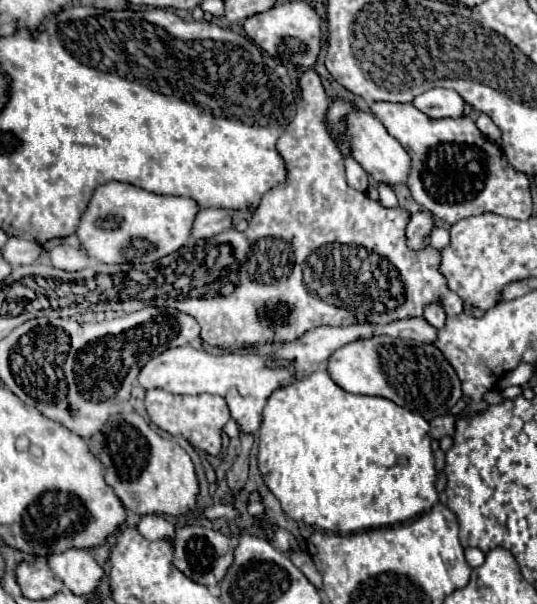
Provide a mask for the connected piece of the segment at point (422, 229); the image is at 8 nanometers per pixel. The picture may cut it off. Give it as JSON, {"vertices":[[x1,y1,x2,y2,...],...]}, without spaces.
{"vertices":[[428,211,414,213,406,227,406,245,414,251,424,249,428,245,428,237,430,237,432,229,434,229,434,221]]}

